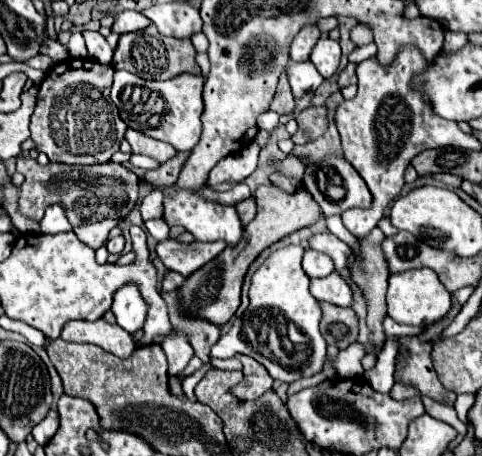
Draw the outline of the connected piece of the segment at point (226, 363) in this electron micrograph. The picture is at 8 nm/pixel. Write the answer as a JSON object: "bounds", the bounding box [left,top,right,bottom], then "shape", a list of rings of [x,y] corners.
{"bounds":[210,358,242,370],"shape":[[[210,358],[213,367],[221,370],[242,370],[242,364],[237,358]]]}

